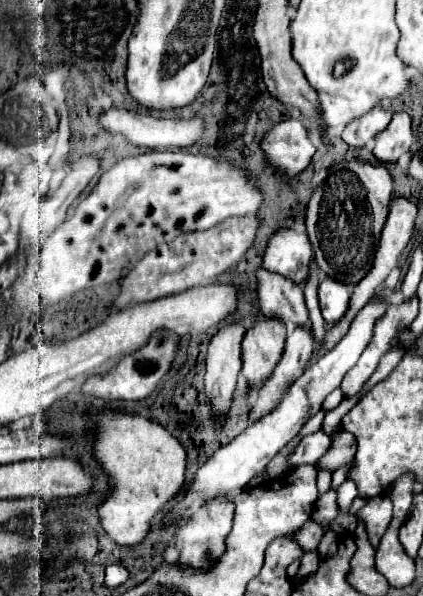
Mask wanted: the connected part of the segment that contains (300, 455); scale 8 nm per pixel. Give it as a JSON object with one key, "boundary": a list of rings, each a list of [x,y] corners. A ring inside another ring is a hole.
{"boundary":[[[321,430],[315,432],[315,434],[305,436],[305,440],[299,442],[299,446],[295,448],[294,453],[289,457],[288,469],[290,469],[290,463],[293,466],[301,464],[315,465],[319,458],[327,451],[327,448],[329,448],[329,436],[323,434]]]}

